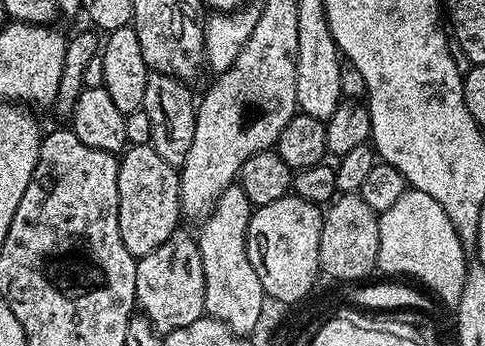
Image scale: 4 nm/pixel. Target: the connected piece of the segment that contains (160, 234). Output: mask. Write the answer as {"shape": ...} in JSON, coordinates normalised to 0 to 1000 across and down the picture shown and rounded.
{"shape":[[[311,413],[264,419],[245,457],[243,483],[243,668],[260,725],[282,749],[309,737],[342,691],[365,671],[371,613],[371,503],[367,488],[342,471]]]}

